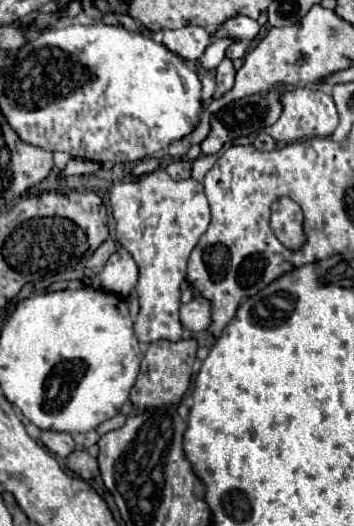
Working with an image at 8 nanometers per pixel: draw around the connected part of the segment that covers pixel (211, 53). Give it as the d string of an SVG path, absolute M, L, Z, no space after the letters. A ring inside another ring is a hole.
M229 37L213 39L211 45L205 49L205 53L203 53L203 57L201 57L203 67L205 67L205 69L215 69L215 67L223 61L225 51L227 51L227 47L229 47L231 43L235 43L235 39L229 39Z

